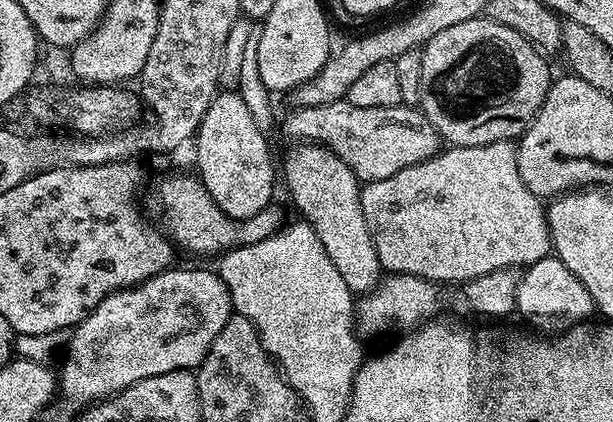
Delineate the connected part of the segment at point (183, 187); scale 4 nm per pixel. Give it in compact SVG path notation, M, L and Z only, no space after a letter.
M195 174L168 175L156 183L152 191L152 198L146 206L151 218L158 224L177 248L189 251L192 255L216 255L232 251L235 247L245 247L251 243L262 241L270 237L275 231L285 226L284 211L277 205L270 205L249 219L235 219L230 217L210 197L210 193Z

